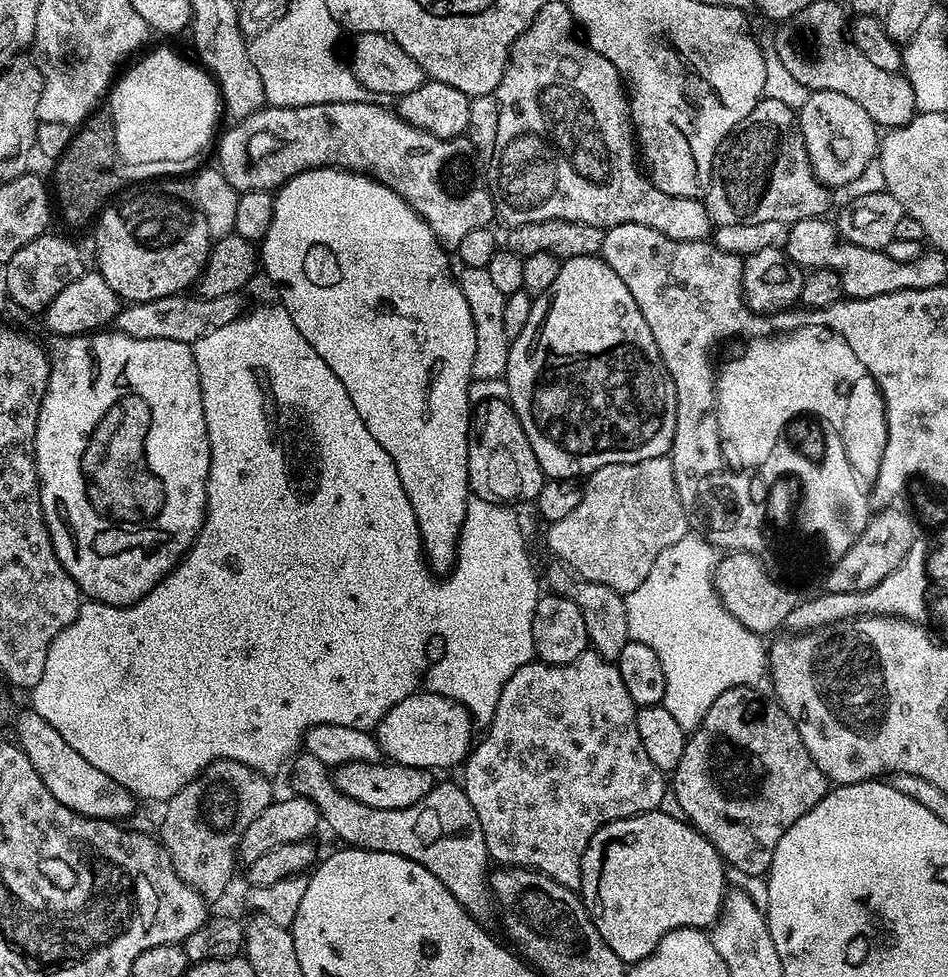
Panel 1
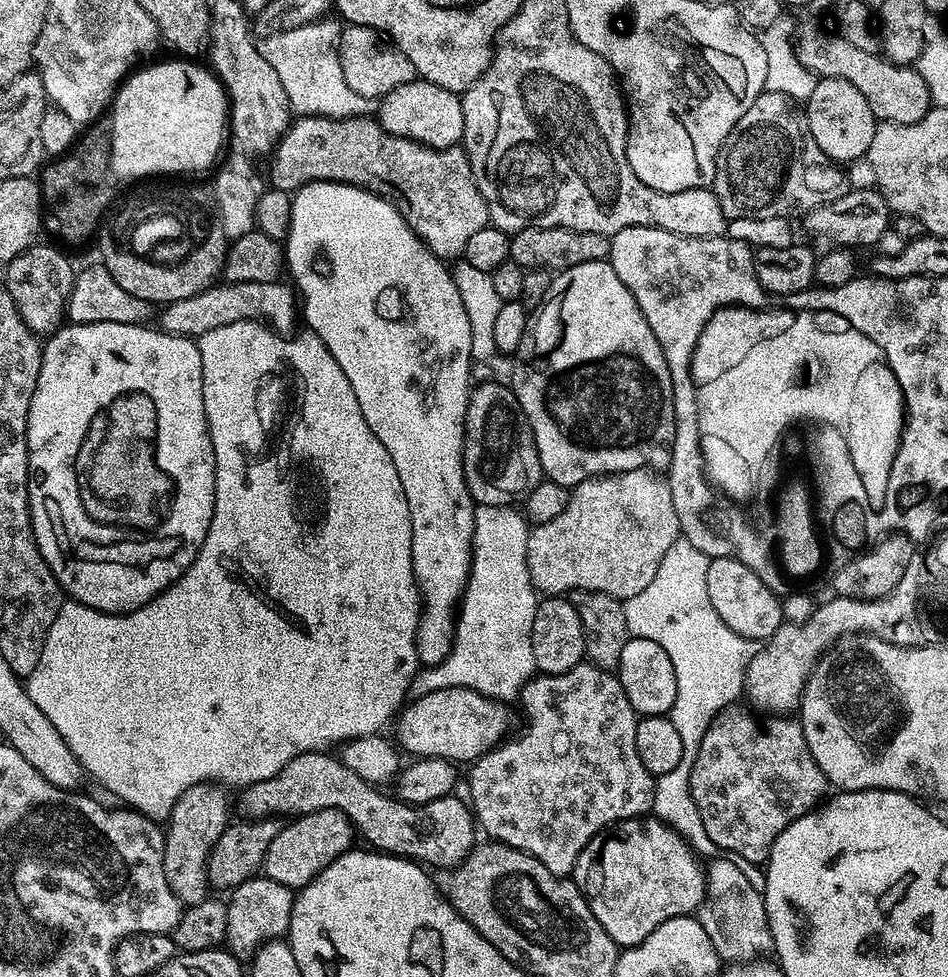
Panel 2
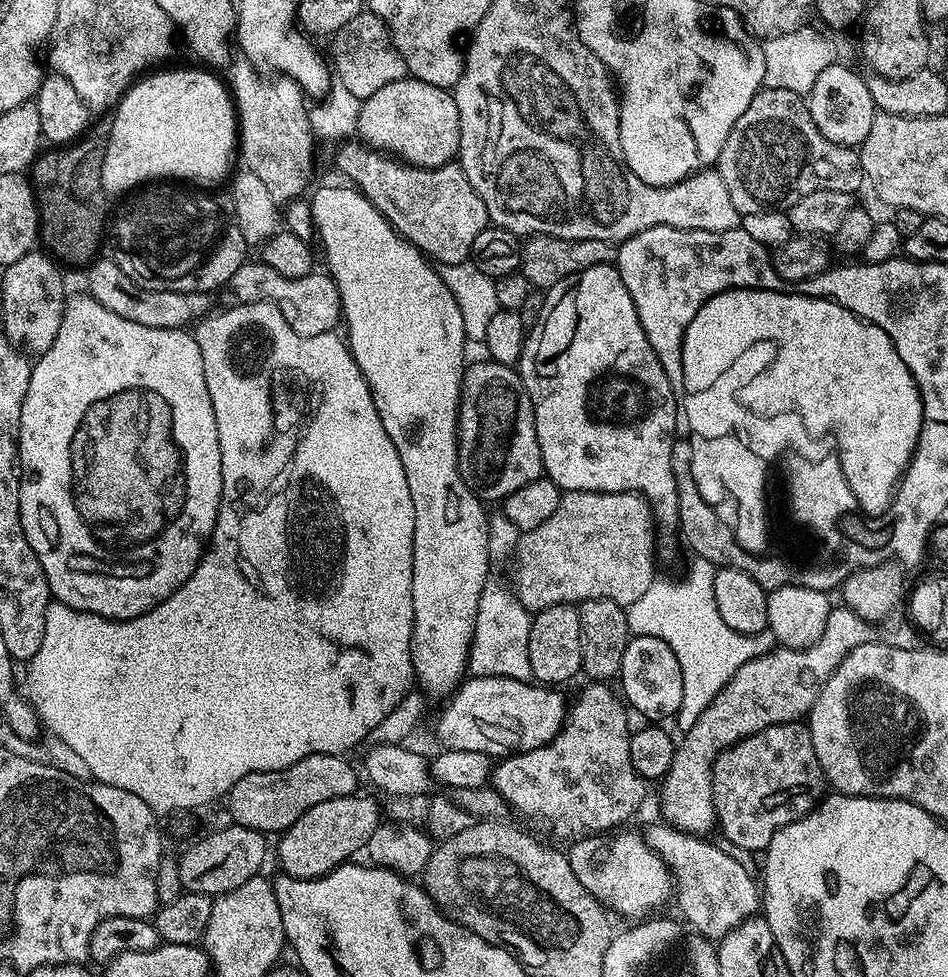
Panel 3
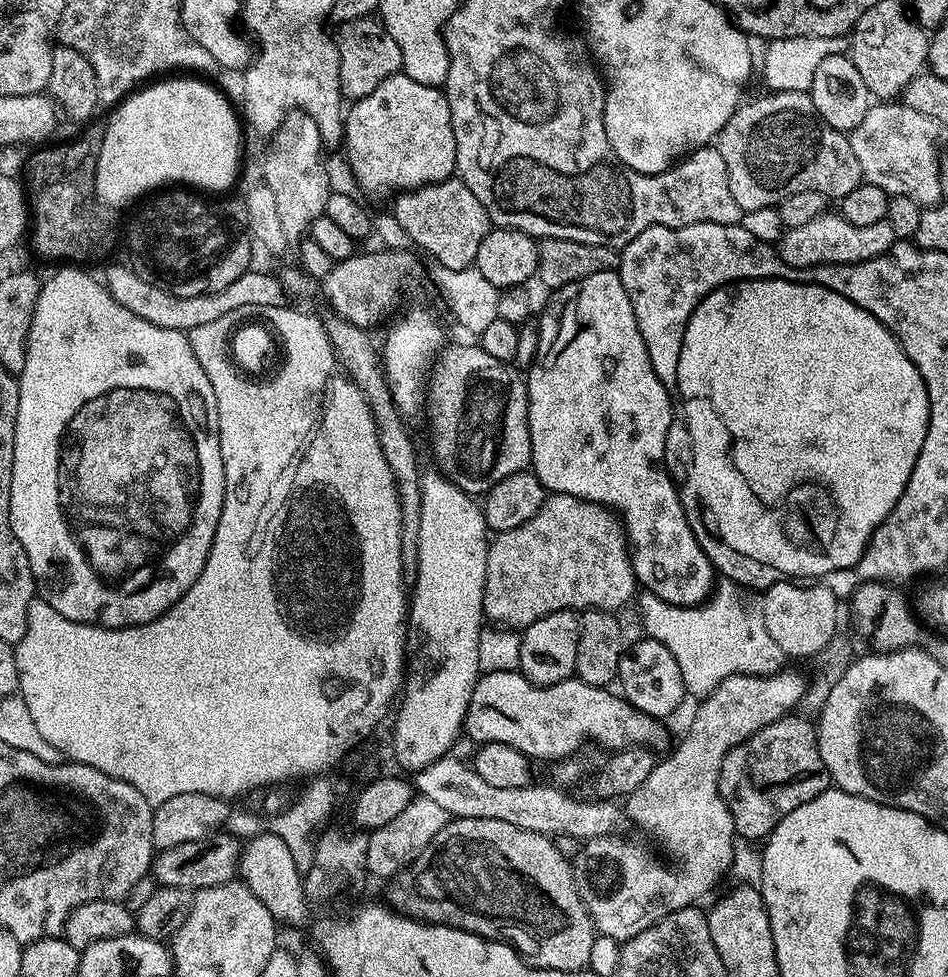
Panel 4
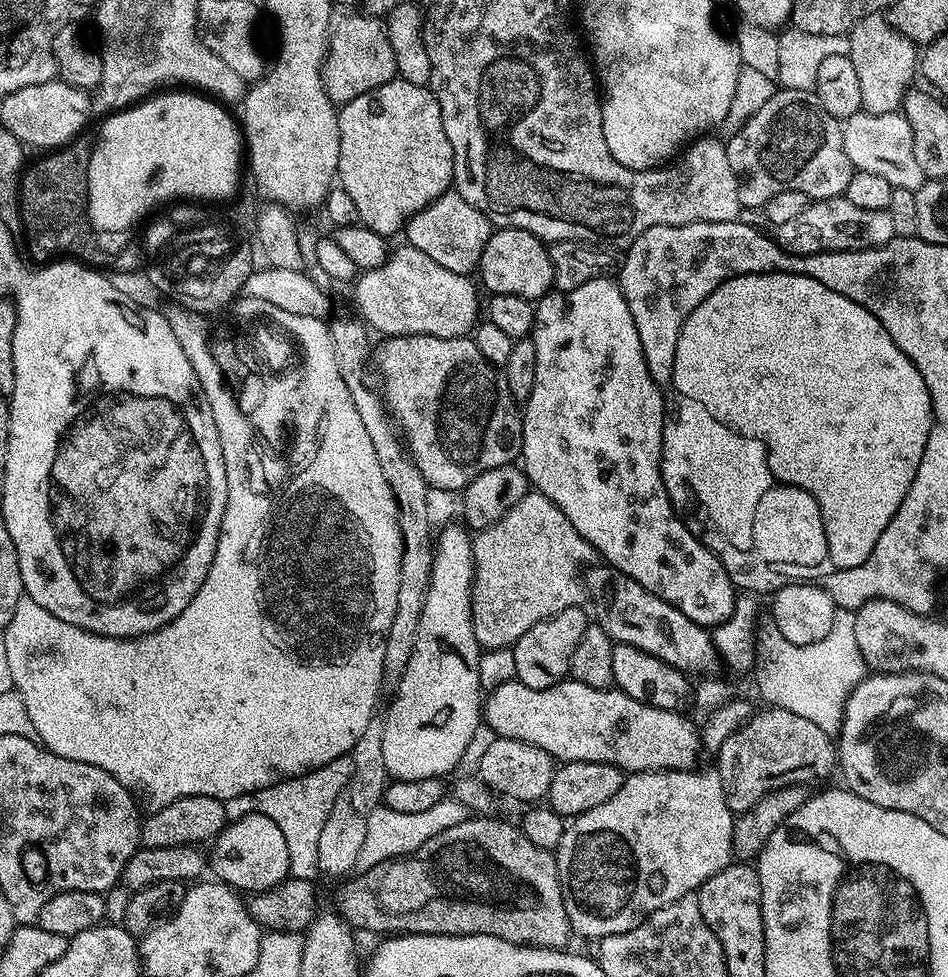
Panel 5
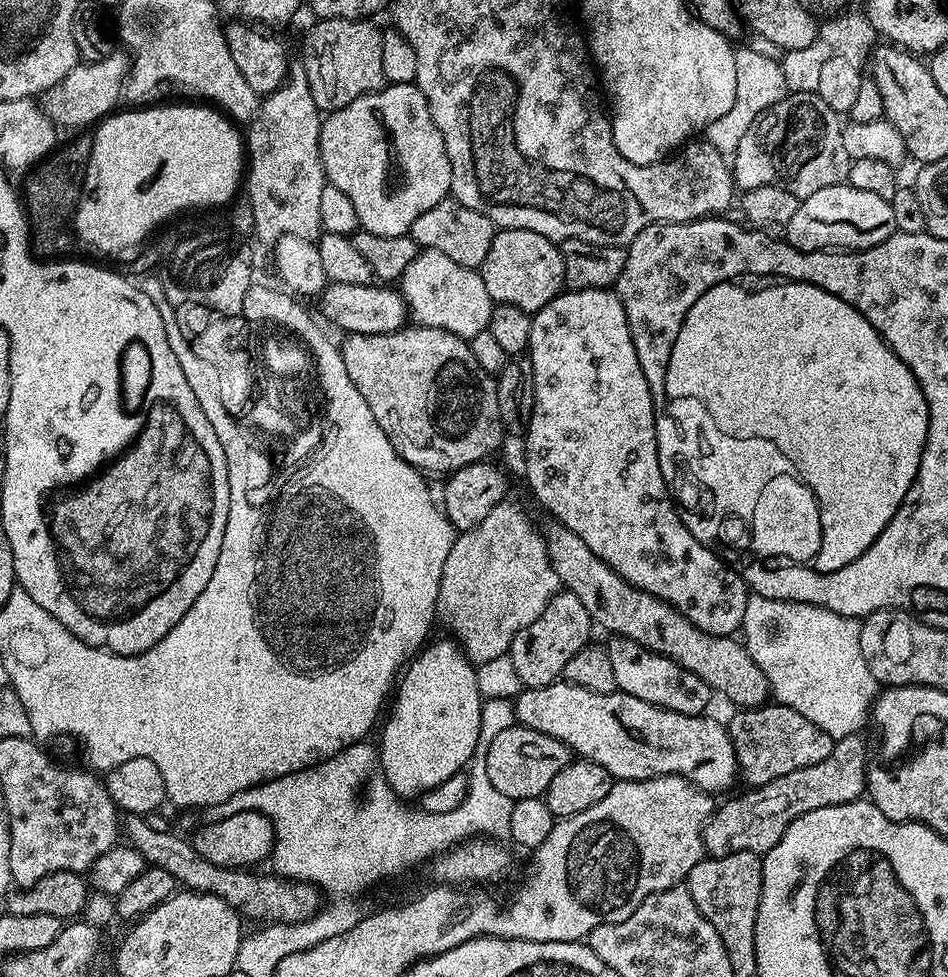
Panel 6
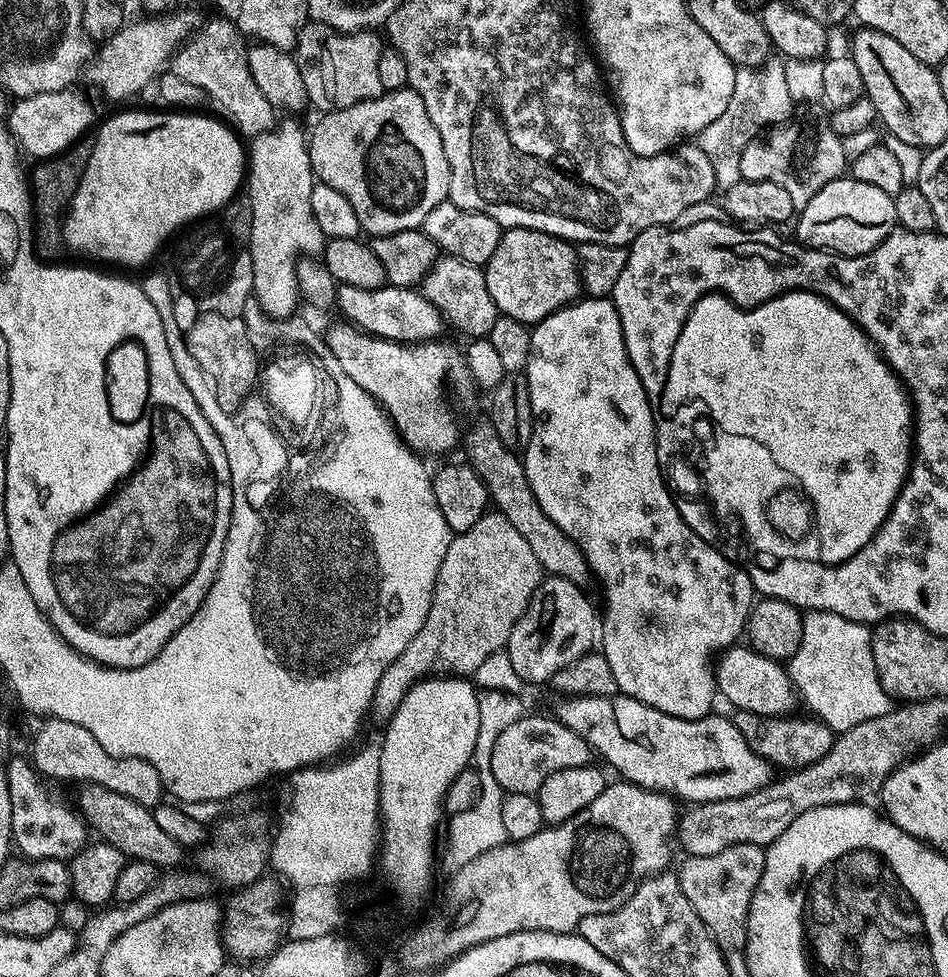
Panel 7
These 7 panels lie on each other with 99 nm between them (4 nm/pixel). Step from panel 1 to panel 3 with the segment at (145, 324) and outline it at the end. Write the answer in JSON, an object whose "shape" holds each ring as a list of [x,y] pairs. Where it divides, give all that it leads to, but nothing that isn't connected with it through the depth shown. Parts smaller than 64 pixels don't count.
{"shape":[[[259,262],[243,264],[234,274],[230,285],[230,293],[240,306],[271,306],[281,312],[294,334],[302,338],[314,338],[314,334],[330,332],[341,323],[340,295],[332,277],[313,270],[308,276],[297,280],[278,274],[278,270],[270,270],[270,266]]]}

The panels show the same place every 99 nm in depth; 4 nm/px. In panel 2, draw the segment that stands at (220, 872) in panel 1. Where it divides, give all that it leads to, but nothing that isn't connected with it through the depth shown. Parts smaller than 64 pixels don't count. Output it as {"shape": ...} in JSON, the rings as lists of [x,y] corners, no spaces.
{"shape":[[[219,783],[195,784],[178,798],[172,812],[167,813],[168,828],[164,832],[164,869],[166,870],[166,882],[170,890],[179,898],[181,905],[197,904],[209,899],[210,885],[208,882],[208,859],[222,835],[230,823],[228,817],[228,796],[225,789]]]}

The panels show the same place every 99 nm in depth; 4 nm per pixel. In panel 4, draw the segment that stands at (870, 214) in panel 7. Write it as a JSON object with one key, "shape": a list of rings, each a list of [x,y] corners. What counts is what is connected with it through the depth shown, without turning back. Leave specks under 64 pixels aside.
{"shape":[[[832,210],[824,211],[821,216],[806,222],[803,226],[787,229],[778,241],[778,251],[782,262],[795,268],[813,268],[819,264],[853,264],[878,258],[890,246],[897,243],[894,230],[887,219],[875,222],[870,226],[856,226]]]}

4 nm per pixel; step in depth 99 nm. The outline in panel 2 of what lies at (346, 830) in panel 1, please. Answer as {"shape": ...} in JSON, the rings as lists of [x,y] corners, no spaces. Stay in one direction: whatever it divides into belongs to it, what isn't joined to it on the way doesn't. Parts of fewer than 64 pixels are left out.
{"shape":[[[324,750],[301,752],[293,760],[288,760],[286,766],[282,766],[274,778],[266,778],[262,782],[247,785],[241,791],[244,793],[240,796],[240,808],[245,812],[243,815],[248,818],[276,818],[279,816],[295,818],[318,810],[333,808],[346,814],[346,818],[352,823],[353,829],[359,835],[361,832],[372,843],[369,845],[373,849],[385,854],[411,858],[421,865],[433,864],[436,868],[448,868],[447,870],[455,870],[470,855],[478,840],[476,837],[478,825],[471,807],[463,799],[460,801],[459,795],[443,796],[429,804],[406,804],[399,798],[393,798],[391,795],[388,797],[384,793],[387,791],[358,778],[358,774],[354,774],[354,770],[347,768],[335,755],[328,755],[332,754]]]}

